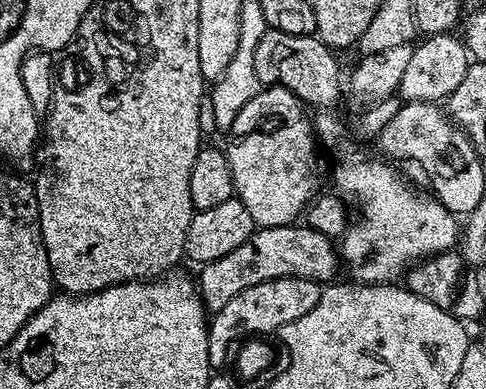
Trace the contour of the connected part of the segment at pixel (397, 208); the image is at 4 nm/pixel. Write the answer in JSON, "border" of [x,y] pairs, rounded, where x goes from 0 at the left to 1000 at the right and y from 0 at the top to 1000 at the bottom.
{"border":[[[714,391],[689,422],[695,501],[739,522],[739,558],[716,573],[702,609],[702,679],[722,707],[716,712],[741,730],[819,722],[840,692],[879,661],[930,645],[949,599],[947,568],[936,568],[942,566],[938,548],[916,540],[893,501],[860,494],[813,434],[819,429],[811,419],[772,401]]]}

